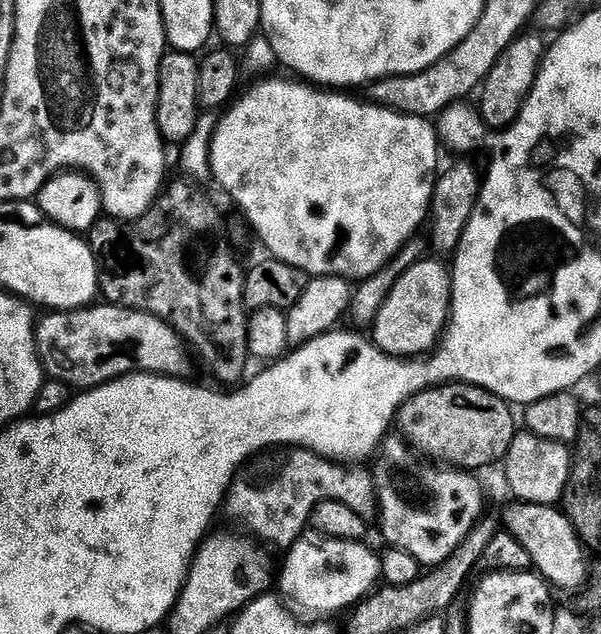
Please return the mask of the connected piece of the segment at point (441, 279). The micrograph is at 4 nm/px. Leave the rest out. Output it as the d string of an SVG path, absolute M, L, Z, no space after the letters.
M431 259L420 260L403 269L386 298L382 320L390 324L390 342L386 347L389 357L423 357L431 353L441 343L442 333L448 327L452 310L452 274L445 265L444 268L440 265L443 263L439 259Z

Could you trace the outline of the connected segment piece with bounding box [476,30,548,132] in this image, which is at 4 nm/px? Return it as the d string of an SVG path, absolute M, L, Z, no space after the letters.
M528 31L518 34L510 46L502 52L479 89L480 102L477 101L476 107L489 131L501 132L508 128L521 112L521 106L533 88L541 58L547 52L548 44L542 36L543 33Z

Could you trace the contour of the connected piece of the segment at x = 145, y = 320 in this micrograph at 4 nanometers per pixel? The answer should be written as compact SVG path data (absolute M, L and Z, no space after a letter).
M100 302L74 312L45 316L48 317L41 324L39 321L35 325L40 363L51 379L53 376L76 388L72 390L97 388L119 376L138 371L184 378L192 368L193 357L184 337L171 324L157 320L146 312Z

